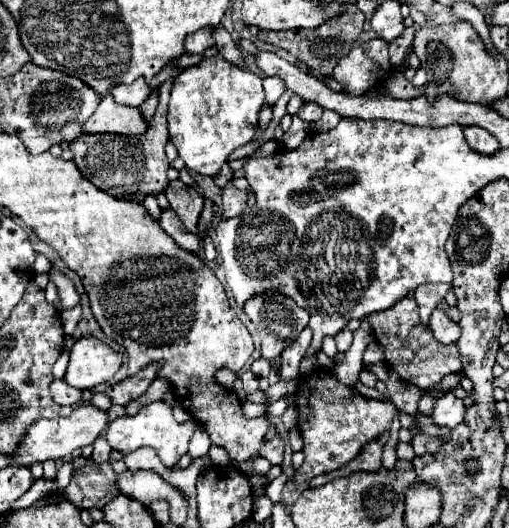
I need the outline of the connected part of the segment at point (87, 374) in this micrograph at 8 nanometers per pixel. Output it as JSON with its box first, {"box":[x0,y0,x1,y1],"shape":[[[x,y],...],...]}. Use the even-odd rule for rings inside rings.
{"box":[65,337,121,389],"shape":[[[83,337],[71,347],[65,383],[77,389],[93,389],[107,383],[121,367],[121,355],[95,337]]]}

